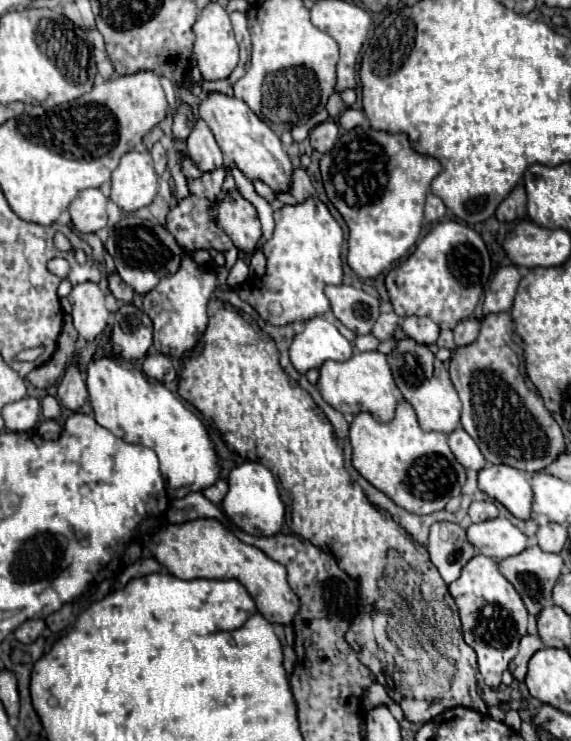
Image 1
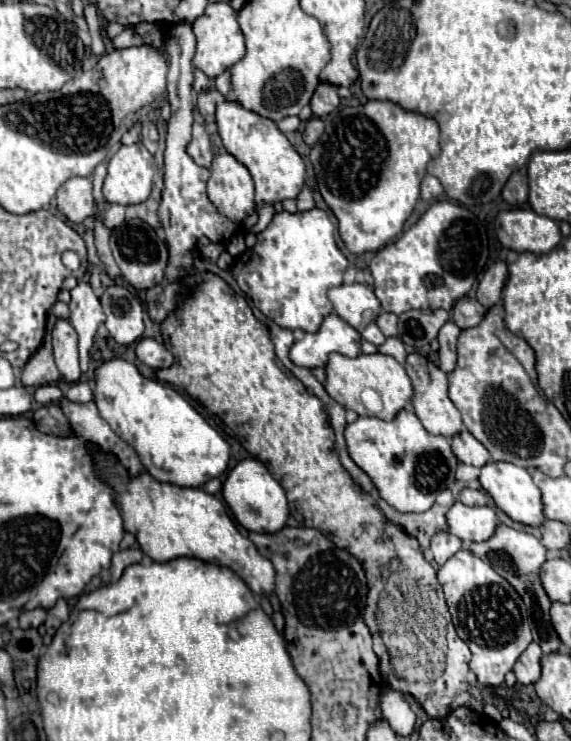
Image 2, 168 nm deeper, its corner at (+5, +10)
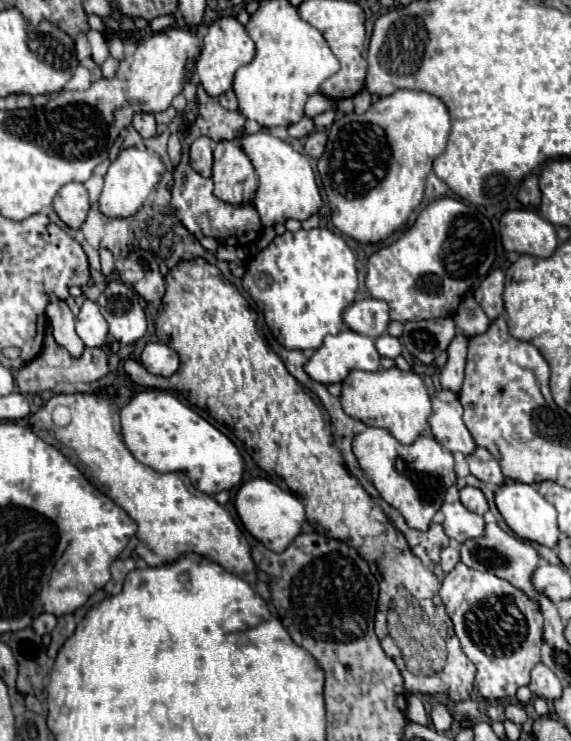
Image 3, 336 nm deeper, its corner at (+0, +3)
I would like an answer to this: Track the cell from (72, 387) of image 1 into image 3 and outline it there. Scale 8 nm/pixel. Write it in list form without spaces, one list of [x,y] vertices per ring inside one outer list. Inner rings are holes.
[[[50,300],[46,314],[54,328],[54,338],[60,346],[64,346],[72,356],[80,356],[84,350],[84,342],[74,330],[74,314],[64,300]]]

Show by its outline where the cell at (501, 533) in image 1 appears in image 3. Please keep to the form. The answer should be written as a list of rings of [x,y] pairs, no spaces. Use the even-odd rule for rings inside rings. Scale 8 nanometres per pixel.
[[[444,502],[440,512],[444,514],[442,526],[448,538],[464,542],[468,538],[478,538],[484,534],[484,518],[464,508],[460,502]]]

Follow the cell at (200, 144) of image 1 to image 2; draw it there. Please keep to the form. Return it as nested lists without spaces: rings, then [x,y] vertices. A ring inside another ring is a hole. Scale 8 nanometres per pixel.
[[[199,121],[193,123],[193,135],[191,135],[191,141],[187,145],[187,153],[201,167],[211,167],[211,163],[213,163],[213,151],[211,151],[209,135]]]

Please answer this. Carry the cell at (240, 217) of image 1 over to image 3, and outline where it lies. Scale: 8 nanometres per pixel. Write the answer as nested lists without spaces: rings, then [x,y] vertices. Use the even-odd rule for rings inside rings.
[[[220,140],[214,148],[214,194],[230,204],[250,202],[258,178],[254,166],[240,144],[230,140]]]

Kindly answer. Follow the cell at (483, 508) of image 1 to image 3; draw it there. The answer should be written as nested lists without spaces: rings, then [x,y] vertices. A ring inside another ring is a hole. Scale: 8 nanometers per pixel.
[[[464,486],[460,490],[460,502],[470,510],[470,512],[476,512],[476,514],[484,514],[488,512],[488,500],[484,496],[484,492],[480,488],[474,488],[474,486]]]

